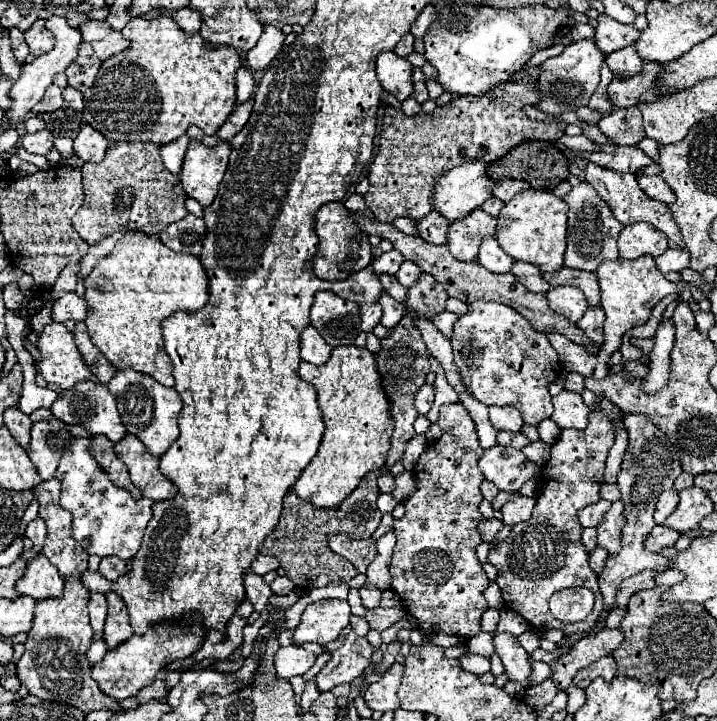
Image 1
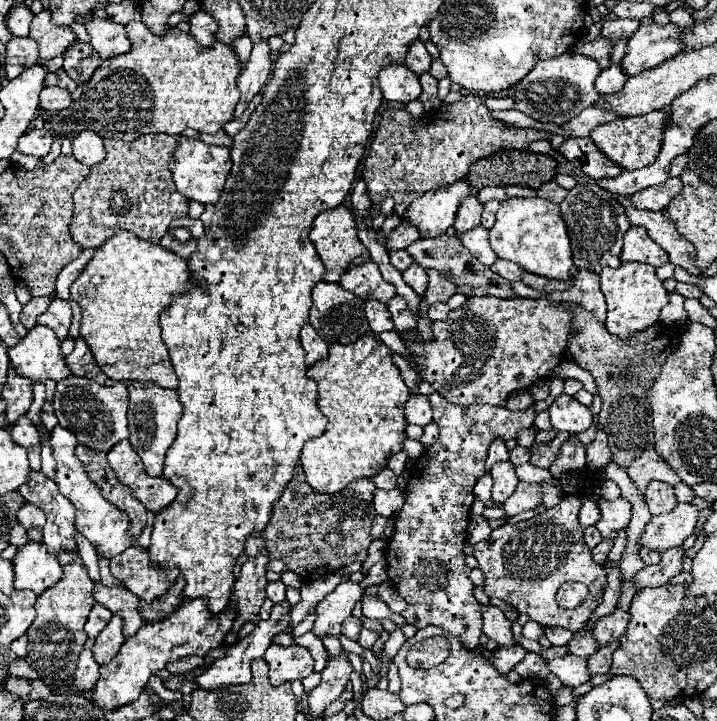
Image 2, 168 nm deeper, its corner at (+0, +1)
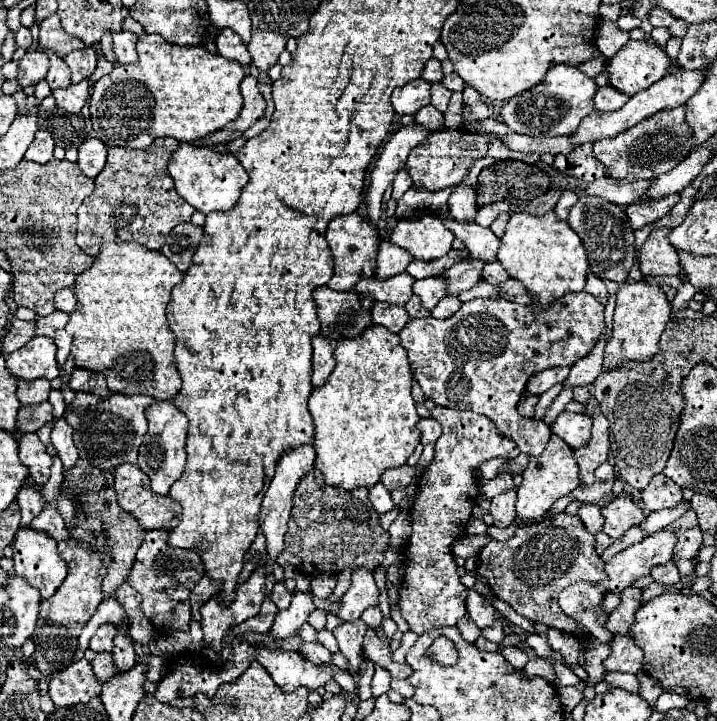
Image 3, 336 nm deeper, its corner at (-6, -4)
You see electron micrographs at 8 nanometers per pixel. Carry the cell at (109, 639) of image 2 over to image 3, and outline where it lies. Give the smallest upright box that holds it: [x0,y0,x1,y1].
[91,651,115,683]

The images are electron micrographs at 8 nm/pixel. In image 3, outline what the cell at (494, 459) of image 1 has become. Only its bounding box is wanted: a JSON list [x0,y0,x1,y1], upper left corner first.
[491,489,517,527]

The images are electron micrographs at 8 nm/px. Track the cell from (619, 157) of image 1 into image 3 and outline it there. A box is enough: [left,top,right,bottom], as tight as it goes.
[553,143,607,183]

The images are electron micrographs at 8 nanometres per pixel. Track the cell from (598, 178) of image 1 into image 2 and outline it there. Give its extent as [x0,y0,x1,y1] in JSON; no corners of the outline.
[617,198,701,276]

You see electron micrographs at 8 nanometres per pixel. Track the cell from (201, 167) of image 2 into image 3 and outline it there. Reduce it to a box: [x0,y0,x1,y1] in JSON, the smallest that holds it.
[169,145,247,215]

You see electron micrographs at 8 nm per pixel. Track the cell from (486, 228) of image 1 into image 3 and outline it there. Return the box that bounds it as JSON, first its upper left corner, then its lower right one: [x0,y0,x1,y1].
[449,187,477,223]

